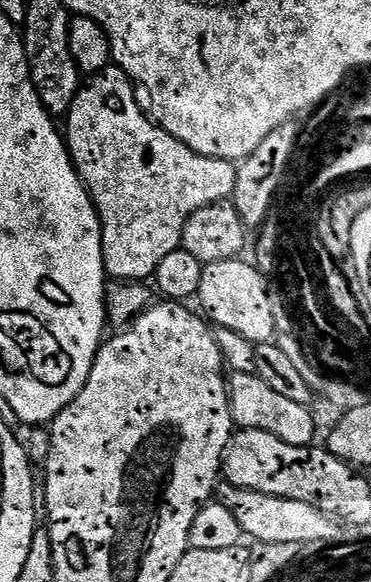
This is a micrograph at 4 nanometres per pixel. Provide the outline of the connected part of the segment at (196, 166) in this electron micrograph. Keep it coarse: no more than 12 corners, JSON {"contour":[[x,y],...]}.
{"contour":[[121,67],[81,86],[68,152],[104,269],[151,280],[235,162],[161,129]]}

